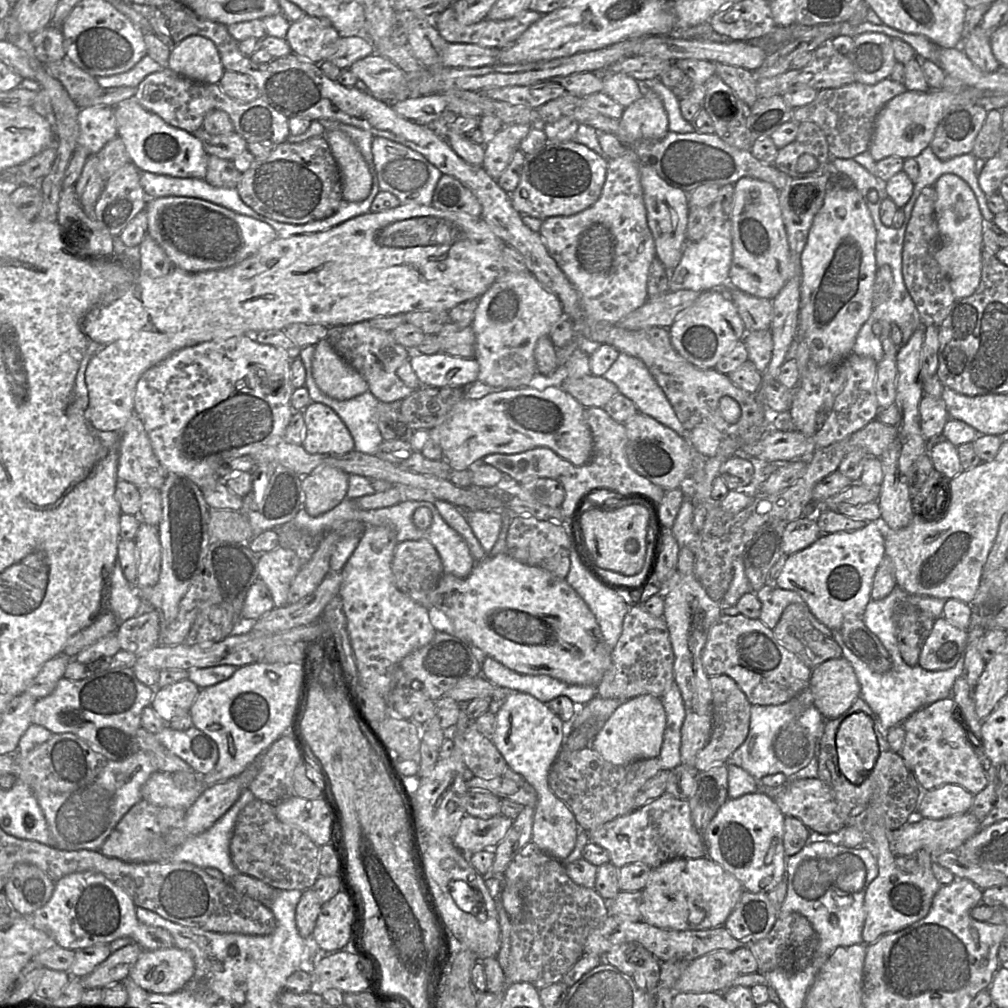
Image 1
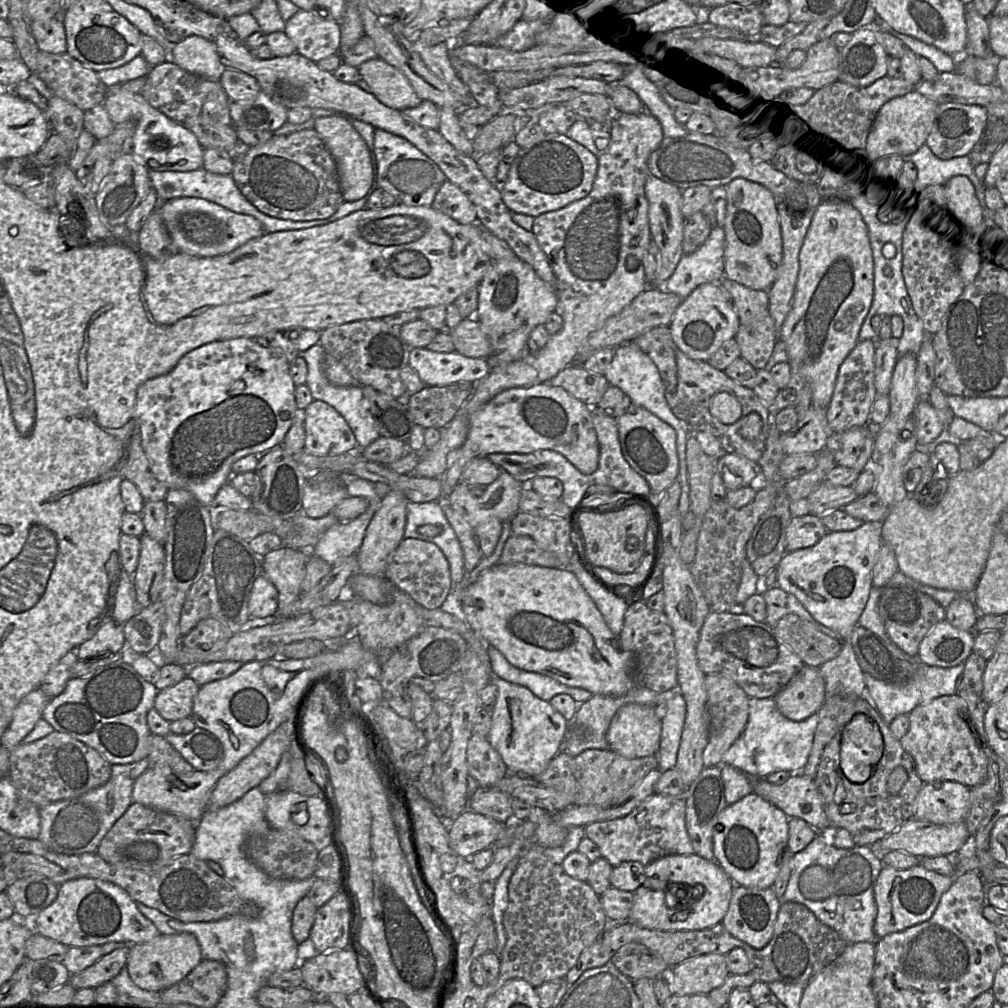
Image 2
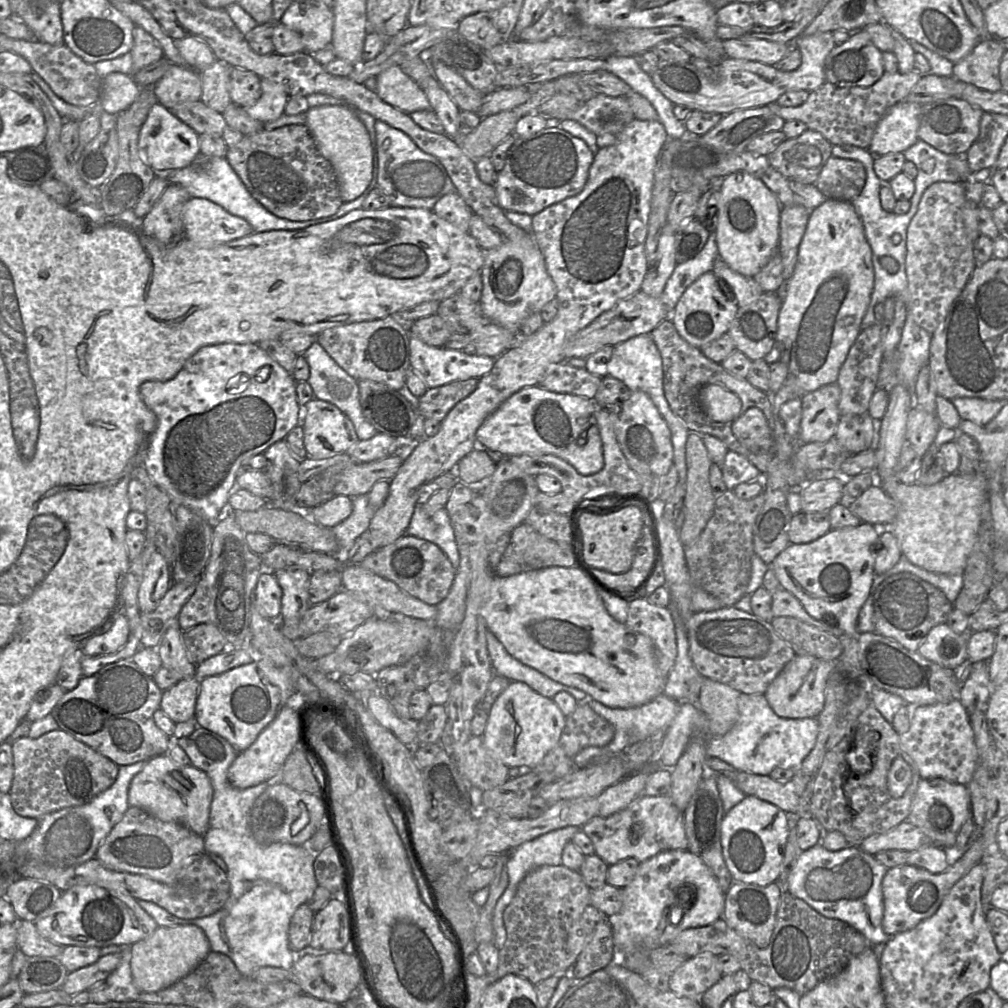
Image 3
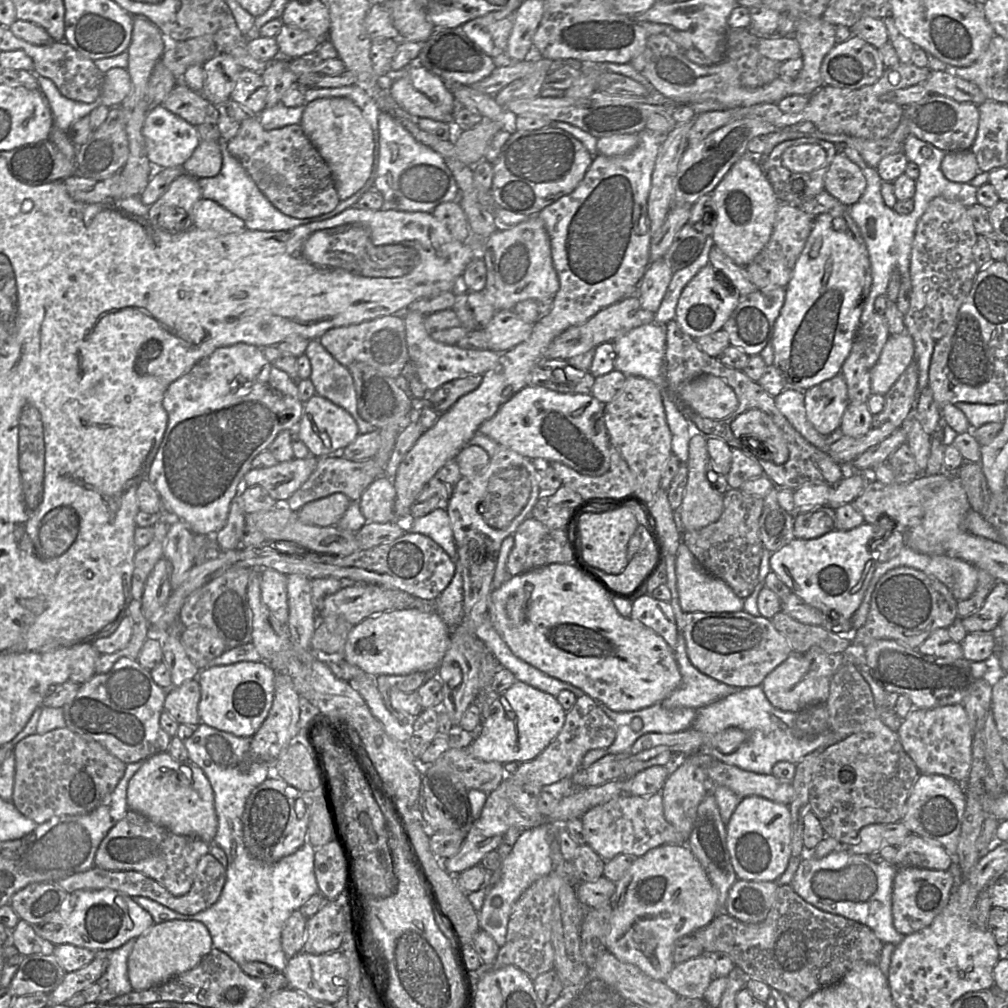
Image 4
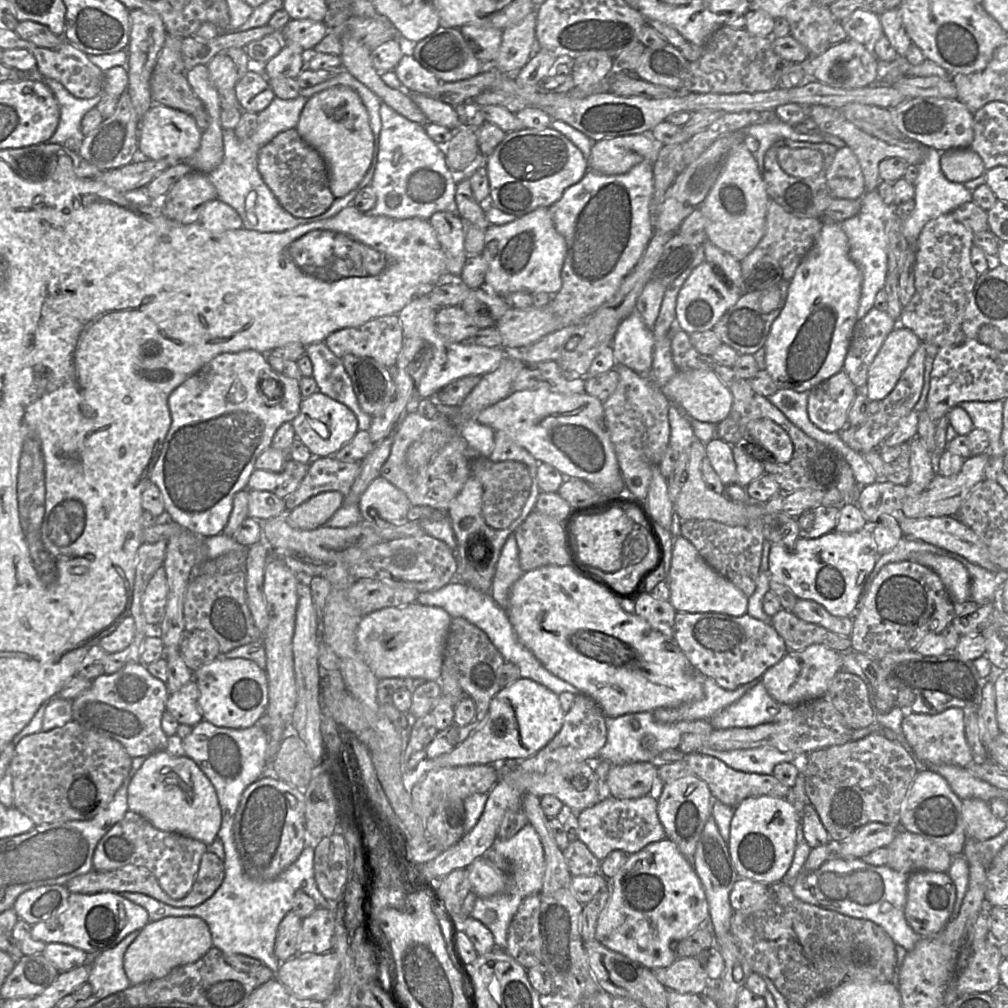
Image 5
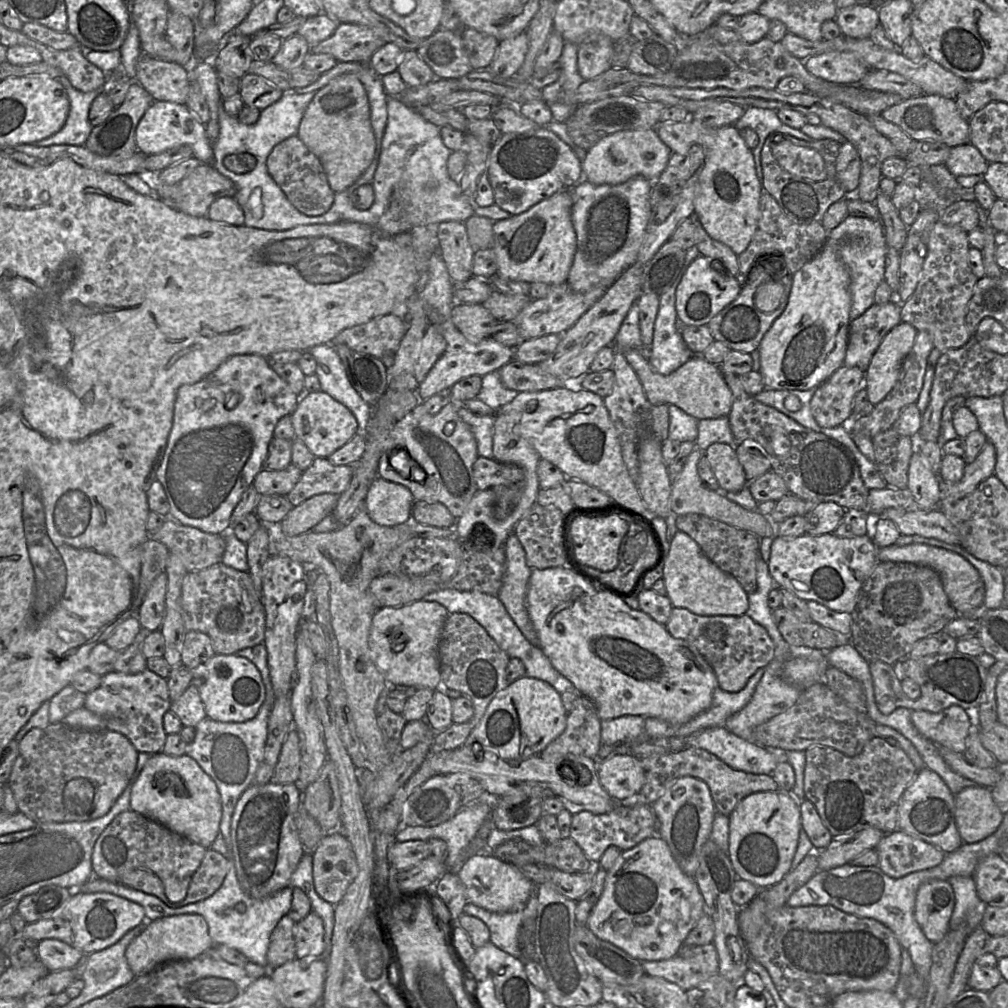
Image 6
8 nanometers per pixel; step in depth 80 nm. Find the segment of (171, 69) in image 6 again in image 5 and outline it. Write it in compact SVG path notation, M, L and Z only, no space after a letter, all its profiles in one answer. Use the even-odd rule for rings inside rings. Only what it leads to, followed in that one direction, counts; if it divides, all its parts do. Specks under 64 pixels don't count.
M153 73L150 90L155 104L178 109L190 115L203 106L189 85L185 73Z

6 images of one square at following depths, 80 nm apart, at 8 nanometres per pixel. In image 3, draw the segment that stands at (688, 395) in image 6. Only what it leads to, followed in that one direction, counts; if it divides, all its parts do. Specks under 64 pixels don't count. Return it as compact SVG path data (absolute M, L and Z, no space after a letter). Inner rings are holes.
M719 384L702 387L698 400L704 412L716 422L736 420L742 408L740 398Z

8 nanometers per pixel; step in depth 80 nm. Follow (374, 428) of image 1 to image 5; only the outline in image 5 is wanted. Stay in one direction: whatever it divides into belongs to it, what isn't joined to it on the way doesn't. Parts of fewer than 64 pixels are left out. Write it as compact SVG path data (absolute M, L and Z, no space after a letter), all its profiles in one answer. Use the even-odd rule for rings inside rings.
M324 342L308 345L305 354L311 359L312 376L317 382L319 391L346 405L356 415L359 430L368 431L372 417L361 409L342 359L337 357Z

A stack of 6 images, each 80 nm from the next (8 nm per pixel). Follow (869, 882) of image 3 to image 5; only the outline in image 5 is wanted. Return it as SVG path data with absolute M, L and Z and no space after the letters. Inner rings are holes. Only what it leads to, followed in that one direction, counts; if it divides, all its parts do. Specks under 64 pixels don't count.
M829 858L814 871L801 871L791 883L796 898L817 907L843 915L866 919L882 927L896 945L913 949L922 937L907 923L904 915L909 874L886 866L873 866L862 859Z

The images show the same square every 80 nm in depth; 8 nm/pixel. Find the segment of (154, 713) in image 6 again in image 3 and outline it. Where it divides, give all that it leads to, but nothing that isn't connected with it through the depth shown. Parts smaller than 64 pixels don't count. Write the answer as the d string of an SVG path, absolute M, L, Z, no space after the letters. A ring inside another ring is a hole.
M132 659L106 665L90 676L82 676L77 686L65 692L51 711L60 730L86 744L118 766L168 754L173 737L159 729L153 714L159 709L163 691Z

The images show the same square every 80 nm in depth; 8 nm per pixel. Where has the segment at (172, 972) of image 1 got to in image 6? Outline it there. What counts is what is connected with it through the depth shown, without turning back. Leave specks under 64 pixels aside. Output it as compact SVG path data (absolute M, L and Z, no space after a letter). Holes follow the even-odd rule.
M199 914L173 915L154 921L145 917L143 923L145 929L125 950L127 963L135 976L144 975L166 961L193 959L214 945L209 936L208 924Z

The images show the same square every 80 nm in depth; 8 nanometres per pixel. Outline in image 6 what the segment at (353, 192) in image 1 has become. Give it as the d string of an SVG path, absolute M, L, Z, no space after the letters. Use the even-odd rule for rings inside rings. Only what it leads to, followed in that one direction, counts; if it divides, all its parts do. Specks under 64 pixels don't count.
M343 74L318 90L304 112L297 136L321 161L334 193L350 187L370 166L375 153L368 97L359 78Z

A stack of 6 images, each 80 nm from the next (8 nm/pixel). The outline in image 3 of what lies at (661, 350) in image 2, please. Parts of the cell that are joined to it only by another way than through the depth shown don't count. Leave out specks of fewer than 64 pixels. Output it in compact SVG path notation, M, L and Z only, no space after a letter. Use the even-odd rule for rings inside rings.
M665 319L652 330L650 334L662 357L664 393L671 410L683 420L690 432L695 432L700 435L710 434L719 438L728 450L743 455L754 464L763 475L766 475L773 453L768 455L756 454L749 450L733 434L733 421L716 422L704 412L698 400L698 393L702 387L708 384L719 384L740 398L742 408L739 416L745 413L749 408L759 408L764 413L769 427L772 430L774 424L771 394L754 387L747 379L738 378L729 373L723 368L722 364L708 359L700 348L692 346L681 337L671 319Z

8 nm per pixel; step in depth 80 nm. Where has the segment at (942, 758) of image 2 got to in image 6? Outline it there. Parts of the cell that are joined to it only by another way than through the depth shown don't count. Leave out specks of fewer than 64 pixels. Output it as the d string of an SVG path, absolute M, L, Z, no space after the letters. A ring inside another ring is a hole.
M952 705L938 713L915 710L910 718L917 731L935 745L964 754L971 722L963 708Z

